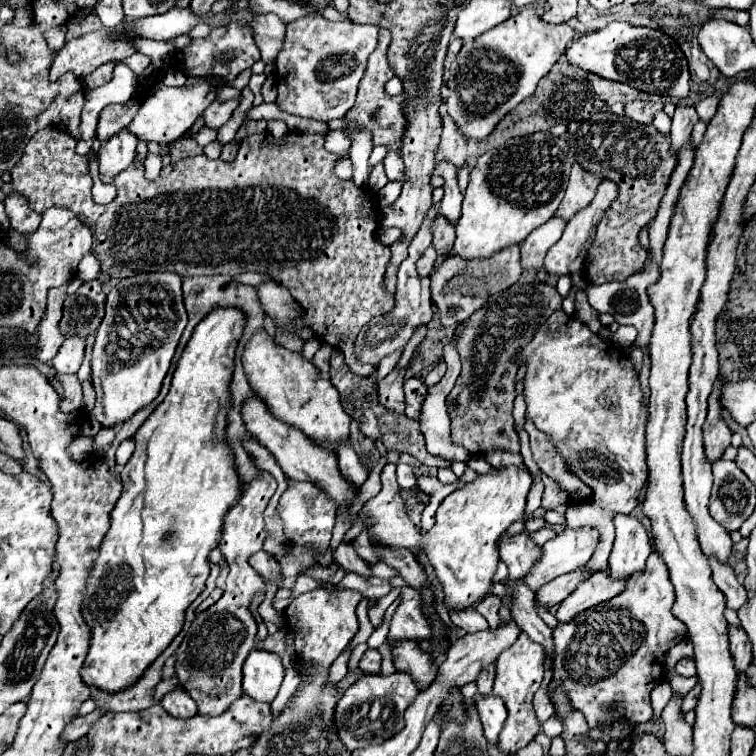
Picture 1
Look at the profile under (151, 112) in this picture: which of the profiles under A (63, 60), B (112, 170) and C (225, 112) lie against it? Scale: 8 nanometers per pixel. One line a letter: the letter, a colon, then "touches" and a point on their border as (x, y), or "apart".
A: apart
B: touches (131, 133)
C: touches (207, 105)

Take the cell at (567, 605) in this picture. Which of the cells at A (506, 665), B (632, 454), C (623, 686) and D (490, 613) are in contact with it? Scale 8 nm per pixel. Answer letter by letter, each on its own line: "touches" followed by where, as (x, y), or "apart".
A: apart
B: touches (597, 571)
C: touches (596, 604)
D: apart

